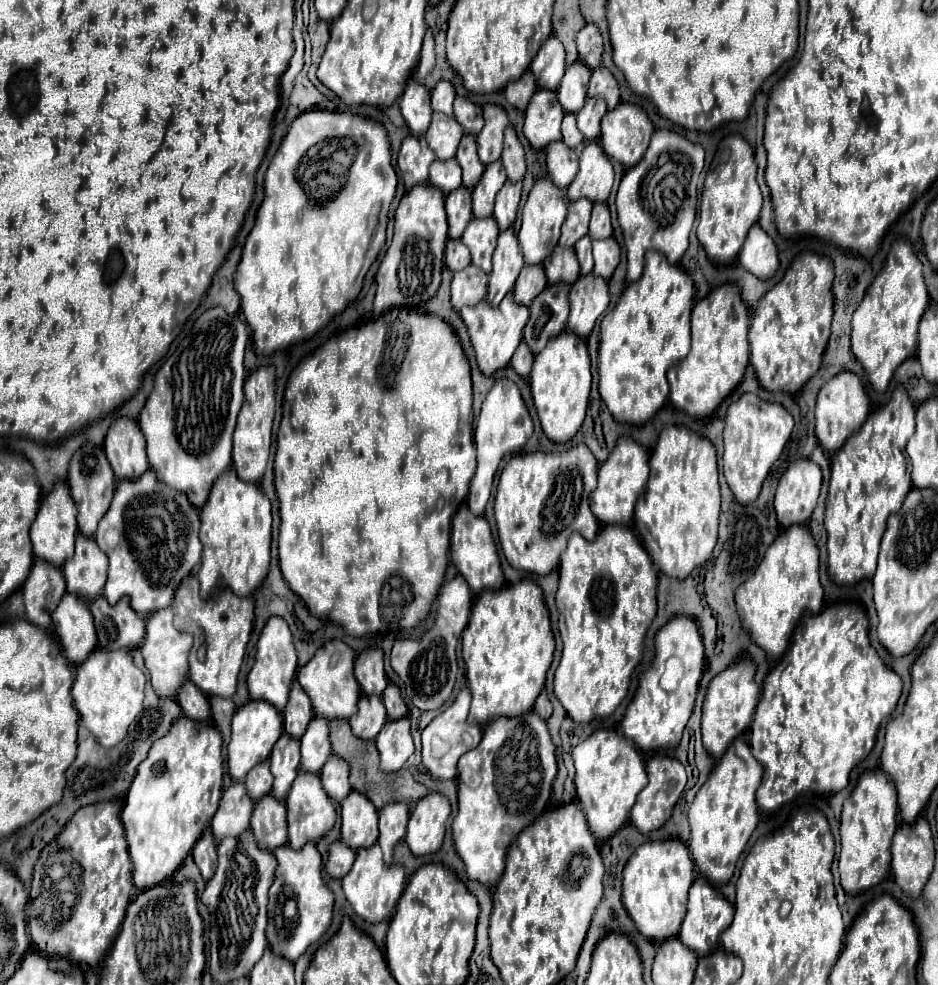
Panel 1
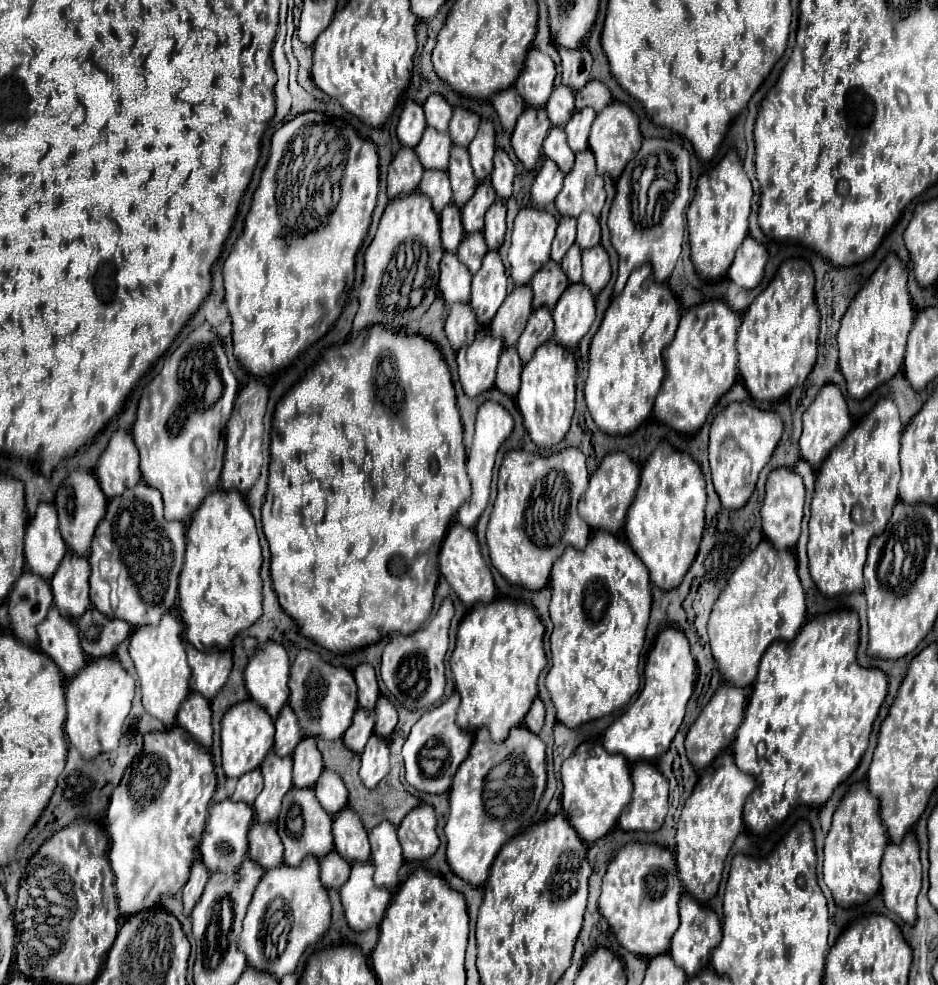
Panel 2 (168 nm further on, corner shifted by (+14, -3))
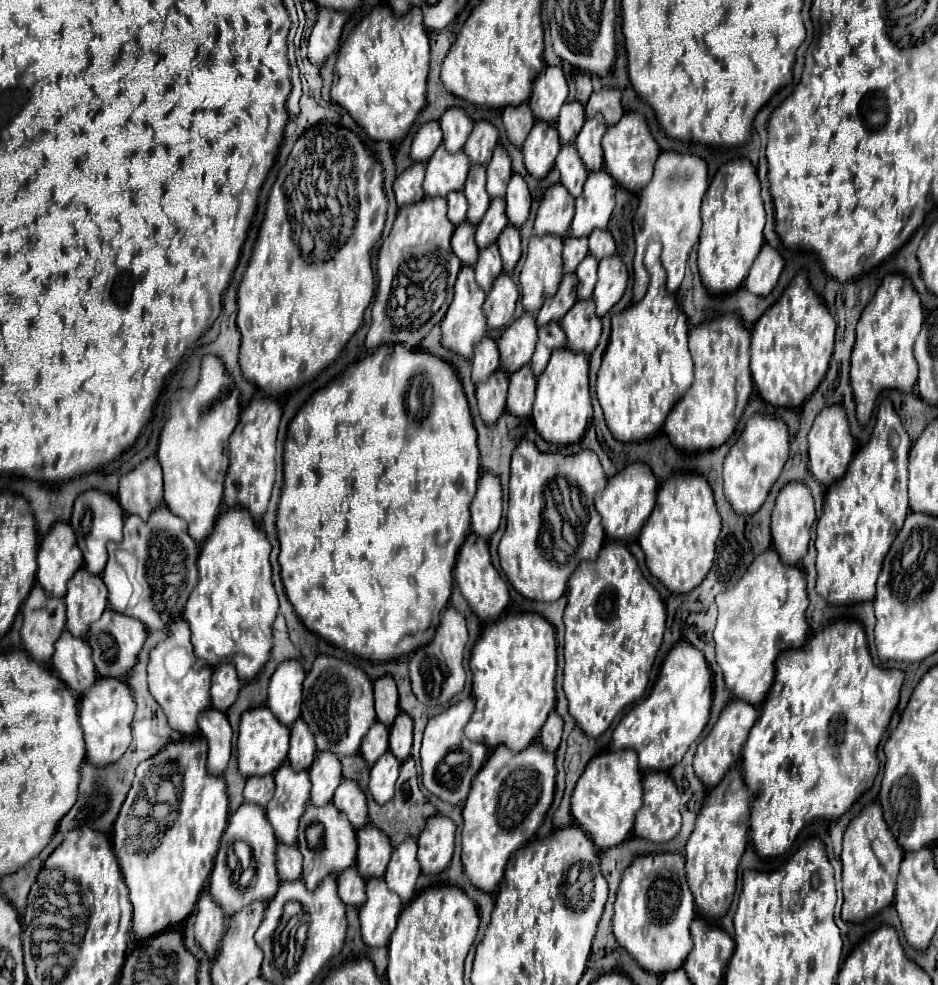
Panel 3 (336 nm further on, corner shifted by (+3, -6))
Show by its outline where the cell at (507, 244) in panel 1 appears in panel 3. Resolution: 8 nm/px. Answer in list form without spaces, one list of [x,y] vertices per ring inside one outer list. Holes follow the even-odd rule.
[[[501,273],[493,285],[493,291],[489,291],[485,305],[483,305],[487,327],[489,329],[507,327],[513,321],[517,299],[519,299],[519,291],[513,279],[507,273]]]

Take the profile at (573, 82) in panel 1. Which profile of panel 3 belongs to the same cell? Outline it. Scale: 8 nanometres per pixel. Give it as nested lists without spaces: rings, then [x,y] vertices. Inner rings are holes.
[[[577,101],[573,103],[565,103],[561,109],[561,115],[557,119],[557,133],[559,133],[559,141],[565,143],[573,143],[573,139],[577,139],[581,127],[585,123],[585,107]]]

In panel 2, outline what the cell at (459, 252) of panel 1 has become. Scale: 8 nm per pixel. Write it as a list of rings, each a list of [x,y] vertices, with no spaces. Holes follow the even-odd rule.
[[[444,252],[440,264],[440,292],[450,308],[454,302],[470,300],[470,270],[456,258],[454,252]]]

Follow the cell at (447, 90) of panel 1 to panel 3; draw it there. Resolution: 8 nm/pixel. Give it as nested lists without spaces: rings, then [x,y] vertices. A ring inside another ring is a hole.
[[[453,107],[441,117],[439,123],[441,123],[443,143],[447,151],[453,151],[453,153],[461,151],[473,131],[473,121],[469,119],[469,115],[463,109]]]

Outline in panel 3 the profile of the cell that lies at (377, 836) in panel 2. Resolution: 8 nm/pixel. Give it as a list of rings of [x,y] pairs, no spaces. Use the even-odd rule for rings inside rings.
[[[405,839],[395,851],[389,861],[385,881],[391,891],[395,891],[401,901],[407,905],[415,897],[415,883],[419,877],[419,863],[417,863],[417,841]]]

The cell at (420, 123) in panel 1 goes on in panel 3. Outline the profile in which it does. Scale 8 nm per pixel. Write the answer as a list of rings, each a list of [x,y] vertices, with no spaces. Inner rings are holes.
[[[429,121],[419,127],[413,147],[411,147],[411,159],[419,163],[427,163],[433,155],[433,151],[443,143],[443,133],[439,129],[437,121]]]

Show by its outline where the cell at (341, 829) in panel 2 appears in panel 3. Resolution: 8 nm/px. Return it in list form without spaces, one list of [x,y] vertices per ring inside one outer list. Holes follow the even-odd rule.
[[[367,825],[357,831],[357,841],[359,841],[357,871],[361,871],[361,875],[365,879],[369,879],[373,875],[383,877],[385,867],[387,867],[391,853],[393,853],[389,837],[381,829]]]

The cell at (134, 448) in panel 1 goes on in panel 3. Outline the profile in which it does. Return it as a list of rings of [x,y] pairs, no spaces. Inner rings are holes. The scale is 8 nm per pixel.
[[[147,457],[131,473],[127,473],[127,477],[121,477],[117,499],[127,515],[141,515],[141,519],[145,519],[145,515],[149,515],[153,507],[163,505],[163,475],[157,457]]]

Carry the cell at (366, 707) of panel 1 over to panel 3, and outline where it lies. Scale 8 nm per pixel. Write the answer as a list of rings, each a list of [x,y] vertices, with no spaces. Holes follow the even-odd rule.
[[[377,721],[377,723],[369,729],[369,733],[365,735],[359,753],[361,753],[361,757],[363,757],[369,765],[373,765],[387,749],[389,749],[389,729],[387,729],[383,723]]]

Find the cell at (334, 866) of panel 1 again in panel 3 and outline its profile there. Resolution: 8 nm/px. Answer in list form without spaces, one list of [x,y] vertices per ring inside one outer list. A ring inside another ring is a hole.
[[[349,867],[343,873],[339,873],[337,883],[339,883],[339,897],[343,899],[345,905],[361,907],[361,903],[365,903],[365,879],[357,873],[355,867]]]

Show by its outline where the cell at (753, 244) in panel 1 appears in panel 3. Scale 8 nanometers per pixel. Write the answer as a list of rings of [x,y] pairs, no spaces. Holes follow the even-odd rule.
[[[763,245],[745,279],[745,289],[759,297],[769,295],[779,281],[783,265],[785,265],[785,261],[783,261],[781,253],[777,249],[773,249],[771,245]]]

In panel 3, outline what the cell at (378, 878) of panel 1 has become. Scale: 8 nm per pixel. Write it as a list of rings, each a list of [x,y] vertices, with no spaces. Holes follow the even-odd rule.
[[[371,877],[367,881],[367,901],[359,909],[363,941],[369,947],[387,945],[401,915],[401,909],[403,903],[399,895],[389,891],[385,879]]]

